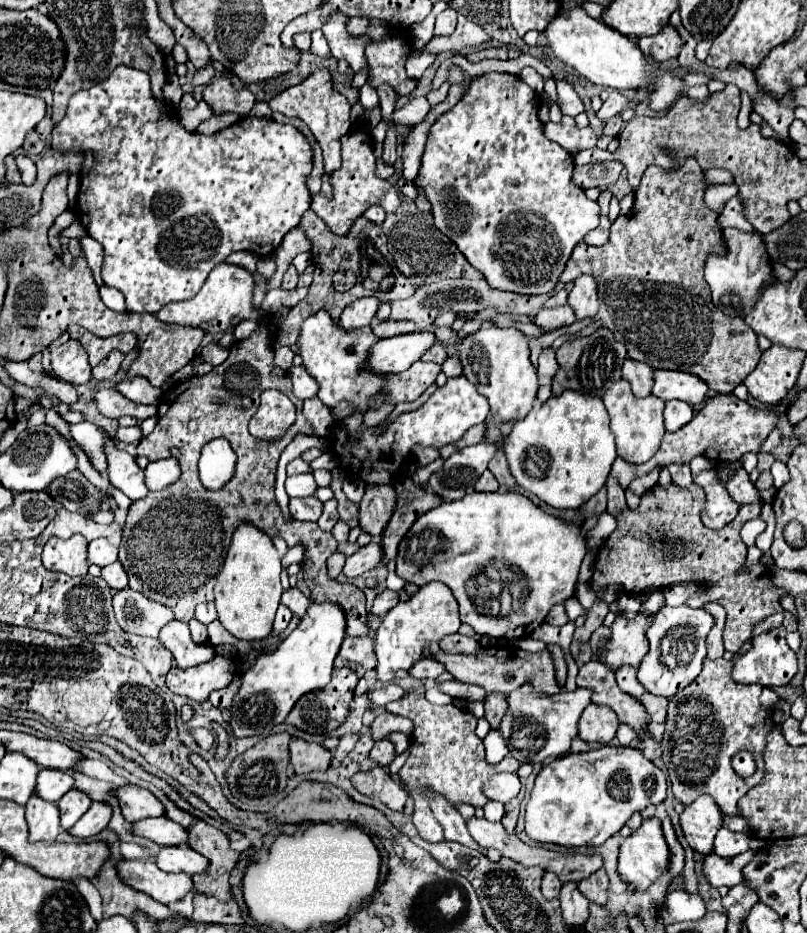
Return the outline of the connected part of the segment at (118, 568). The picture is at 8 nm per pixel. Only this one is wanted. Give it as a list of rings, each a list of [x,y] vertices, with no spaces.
[[[120,561],[106,565],[102,569],[102,577],[108,581],[108,585],[112,589],[126,589],[128,587],[128,575],[126,575],[126,571],[124,571]]]

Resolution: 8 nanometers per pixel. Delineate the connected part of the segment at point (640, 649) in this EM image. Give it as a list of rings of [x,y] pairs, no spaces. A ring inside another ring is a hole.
[[[638,613],[634,619],[626,619],[624,615],[618,615],[616,621],[612,623],[612,639],[610,643],[606,645],[608,653],[604,655],[604,663],[614,671],[622,665],[632,665],[632,667],[638,667],[642,663],[642,659],[646,657],[646,651],[648,651],[648,643],[646,643],[646,627],[650,627],[650,619],[654,619],[656,613],[652,615],[642,615]]]

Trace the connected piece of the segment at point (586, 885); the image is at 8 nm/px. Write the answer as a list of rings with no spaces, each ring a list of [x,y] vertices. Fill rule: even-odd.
[[[598,869],[588,881],[578,883],[582,895],[598,905],[606,903],[606,891],[608,891],[608,875],[604,869]]]

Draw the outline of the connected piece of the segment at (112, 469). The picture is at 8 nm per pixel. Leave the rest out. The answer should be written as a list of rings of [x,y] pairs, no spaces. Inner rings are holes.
[[[100,429],[106,435],[106,473],[110,477],[110,483],[120,489],[126,497],[130,497],[132,501],[144,499],[148,495],[148,487],[146,487],[146,479],[144,479],[144,469],[138,467],[136,457],[132,457],[130,453],[122,451],[116,447],[114,439],[110,439],[106,429]]]

